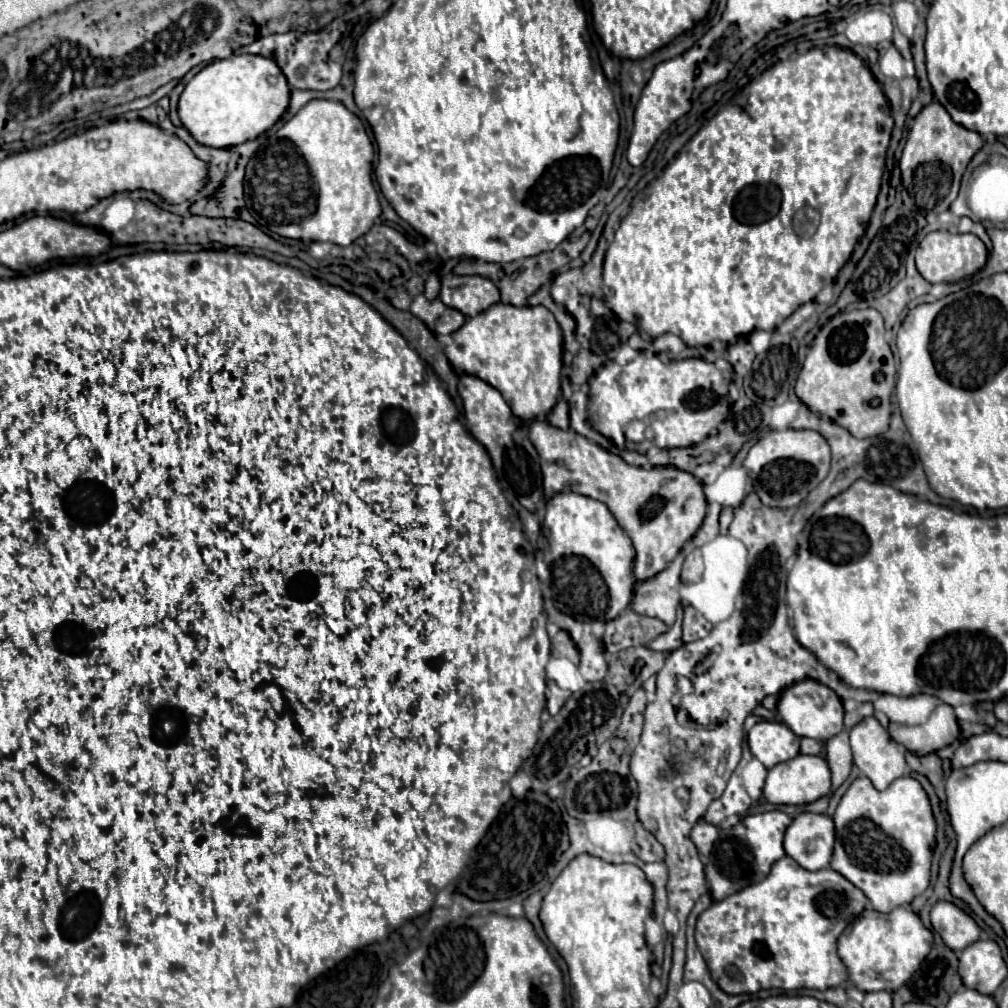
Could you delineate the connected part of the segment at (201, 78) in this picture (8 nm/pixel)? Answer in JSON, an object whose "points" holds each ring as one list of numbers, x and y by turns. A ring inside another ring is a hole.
{"points":[[234,54,202,68,184,88,178,114,184,128,204,146,230,148,272,128,290,104,290,84,280,66,266,56]]}

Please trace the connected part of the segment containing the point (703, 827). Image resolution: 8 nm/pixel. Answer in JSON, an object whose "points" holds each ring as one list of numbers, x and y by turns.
{"points":[[698,820,692,828,690,838,702,856,710,856,710,850,718,838,718,828,714,824,708,824,706,820]]}

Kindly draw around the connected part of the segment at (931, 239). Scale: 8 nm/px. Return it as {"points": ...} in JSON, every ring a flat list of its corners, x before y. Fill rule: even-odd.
{"points":[[930,232,916,250,916,268,932,284,936,282,958,282,966,276,976,274,988,258,984,242,974,234,950,234,950,232]]}

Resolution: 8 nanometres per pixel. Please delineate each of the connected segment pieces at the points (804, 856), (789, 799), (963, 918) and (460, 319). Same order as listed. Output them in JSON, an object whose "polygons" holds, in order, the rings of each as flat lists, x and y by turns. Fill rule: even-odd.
{"polygons":[[[802,812,788,826,784,850,806,870,830,866,834,848,834,822,826,814]],[[798,754,792,760,786,760,784,764,776,764,770,768,766,784,764,784,764,798,766,802,774,806,802,806,816,802,818,798,826,796,830,792,830,768,828,762,822,756,806,756]],[[946,900,936,902,932,906,930,918,934,930,940,932,942,940,952,950,964,950,968,944,980,938,980,926,976,924,976,920,952,902]],[[446,308,446,312,436,320,434,330,438,330,438,334,452,334,454,330,458,330,464,324,466,316,460,314,454,308]]]}

